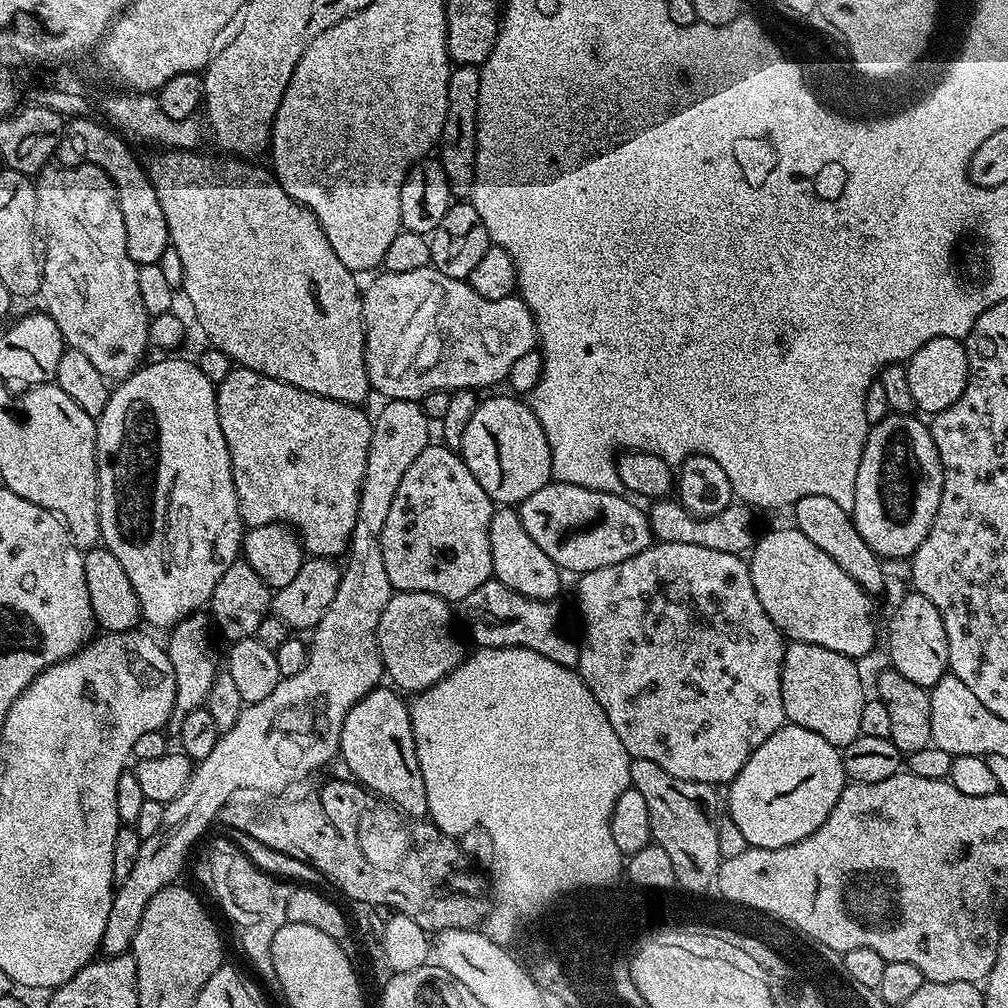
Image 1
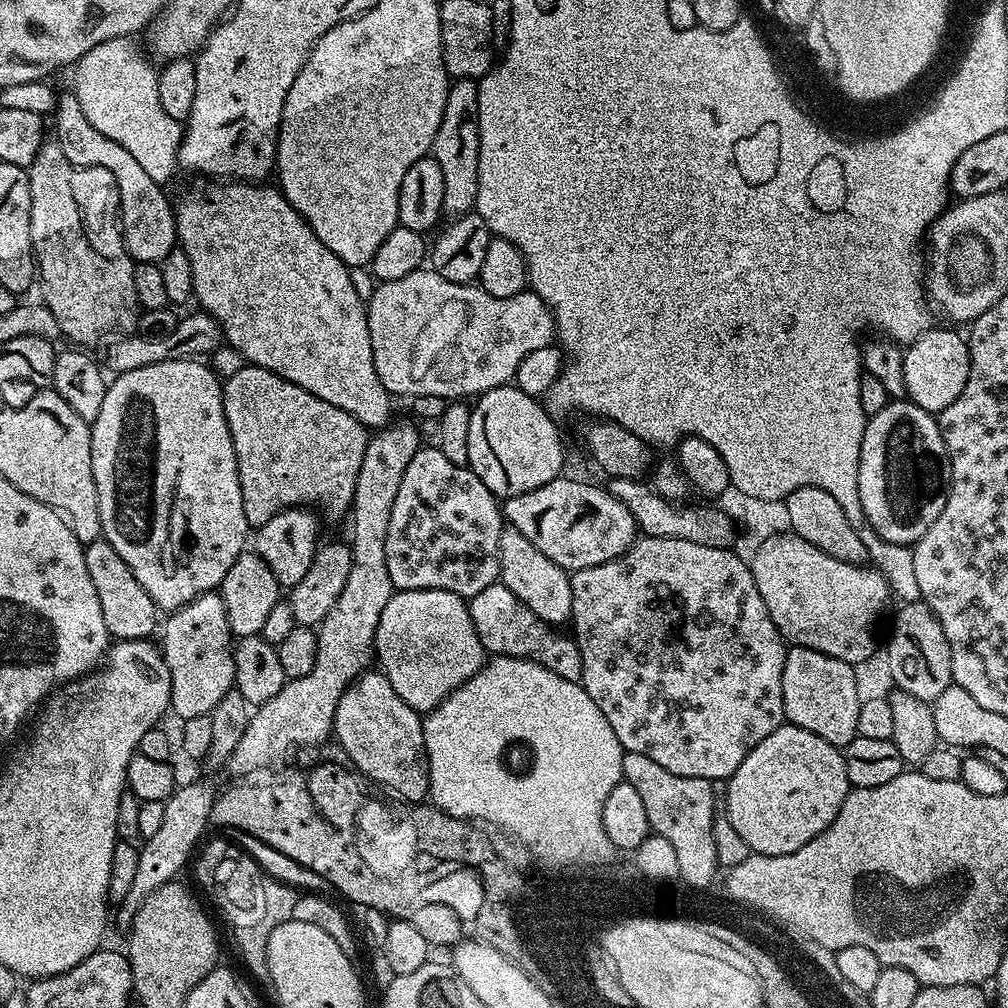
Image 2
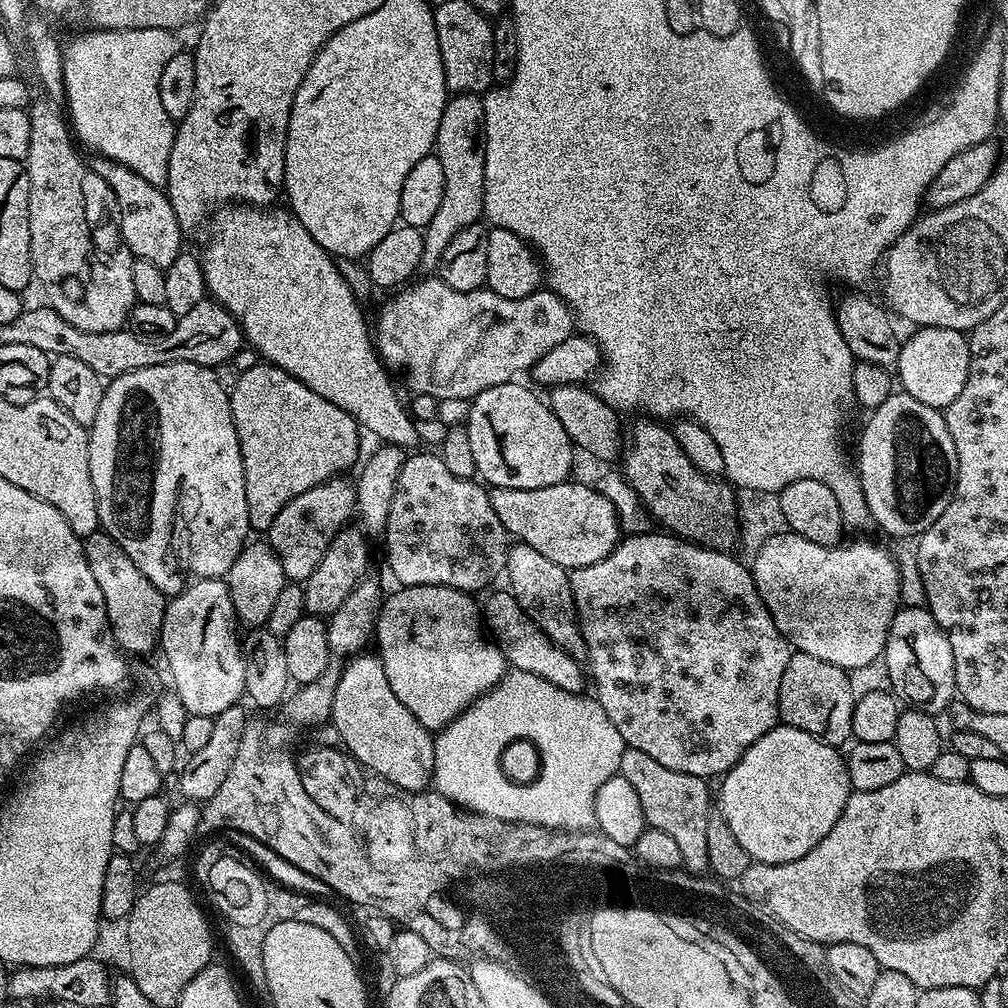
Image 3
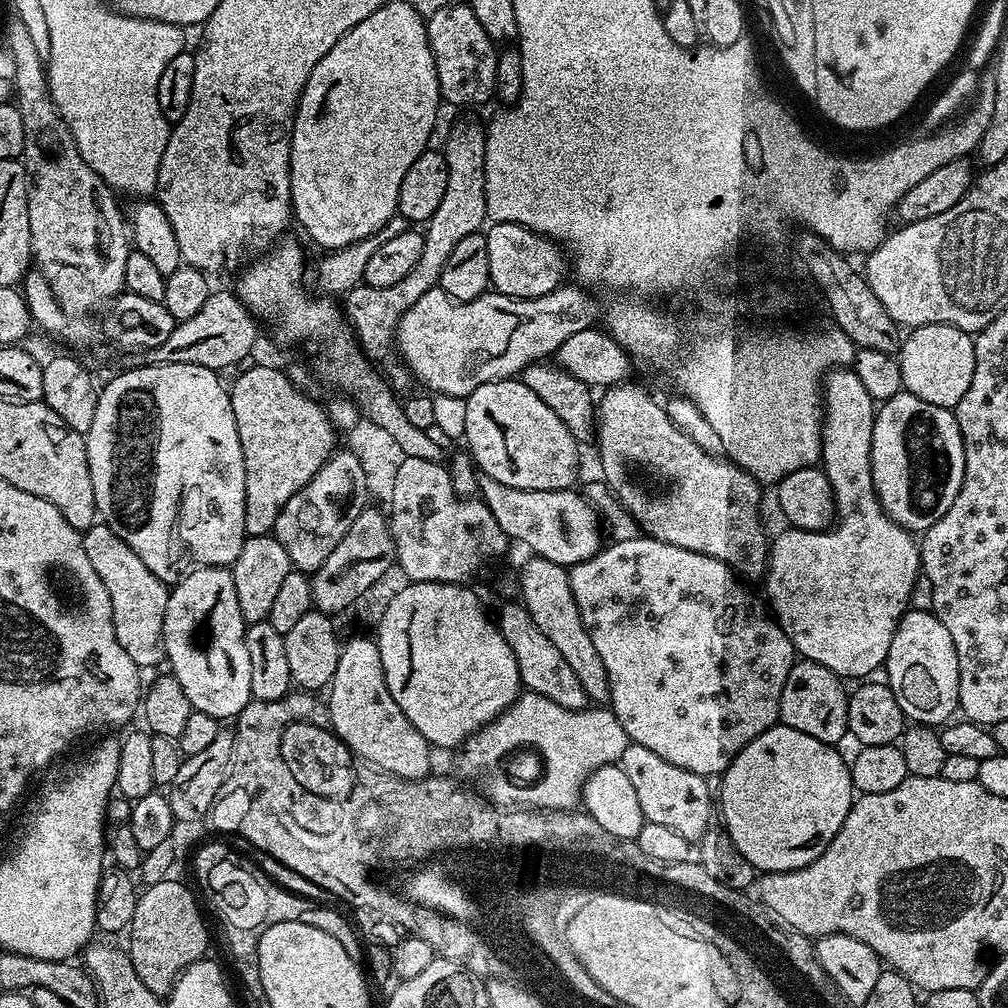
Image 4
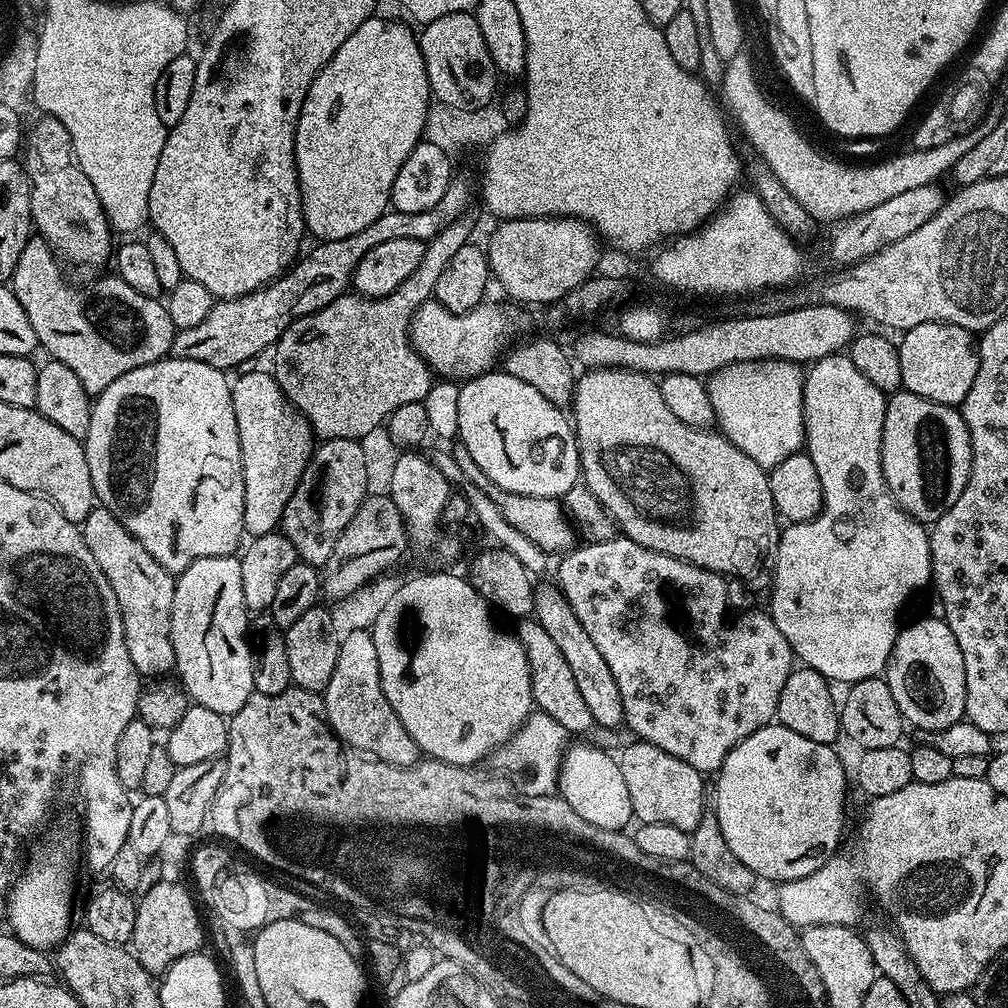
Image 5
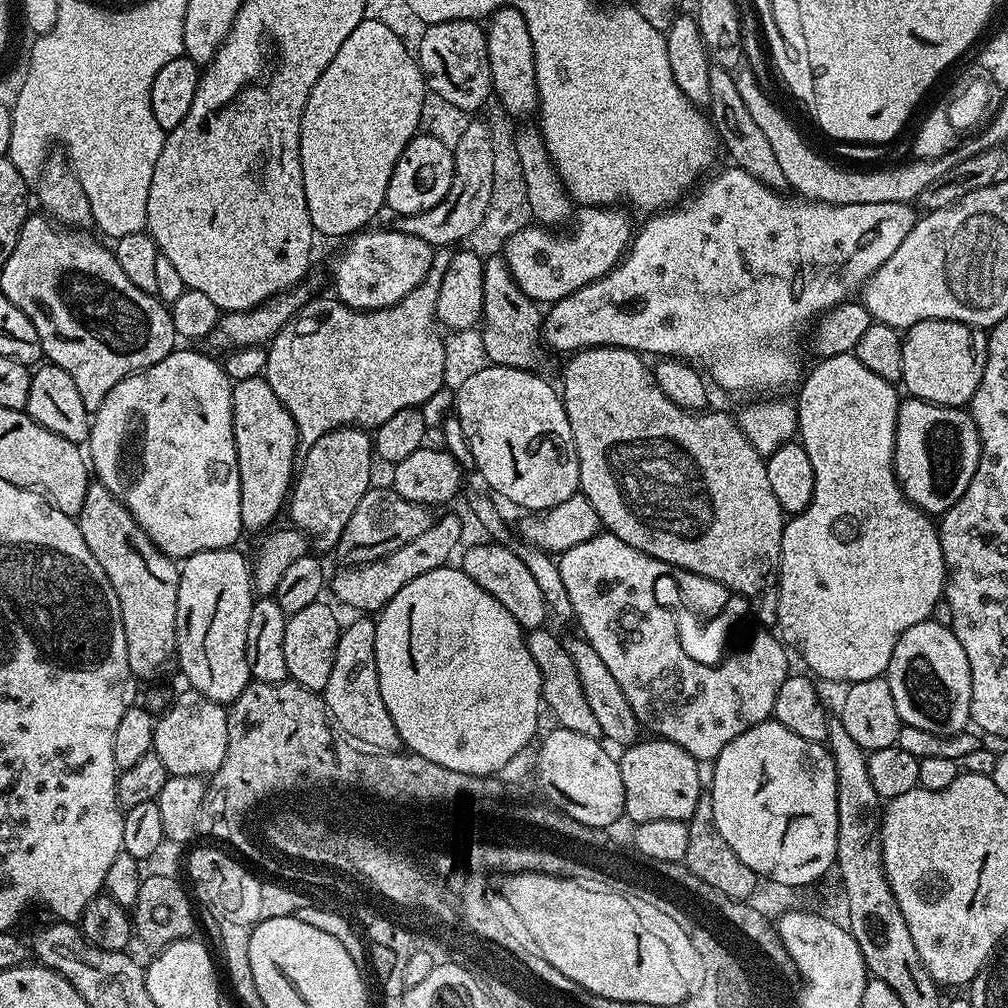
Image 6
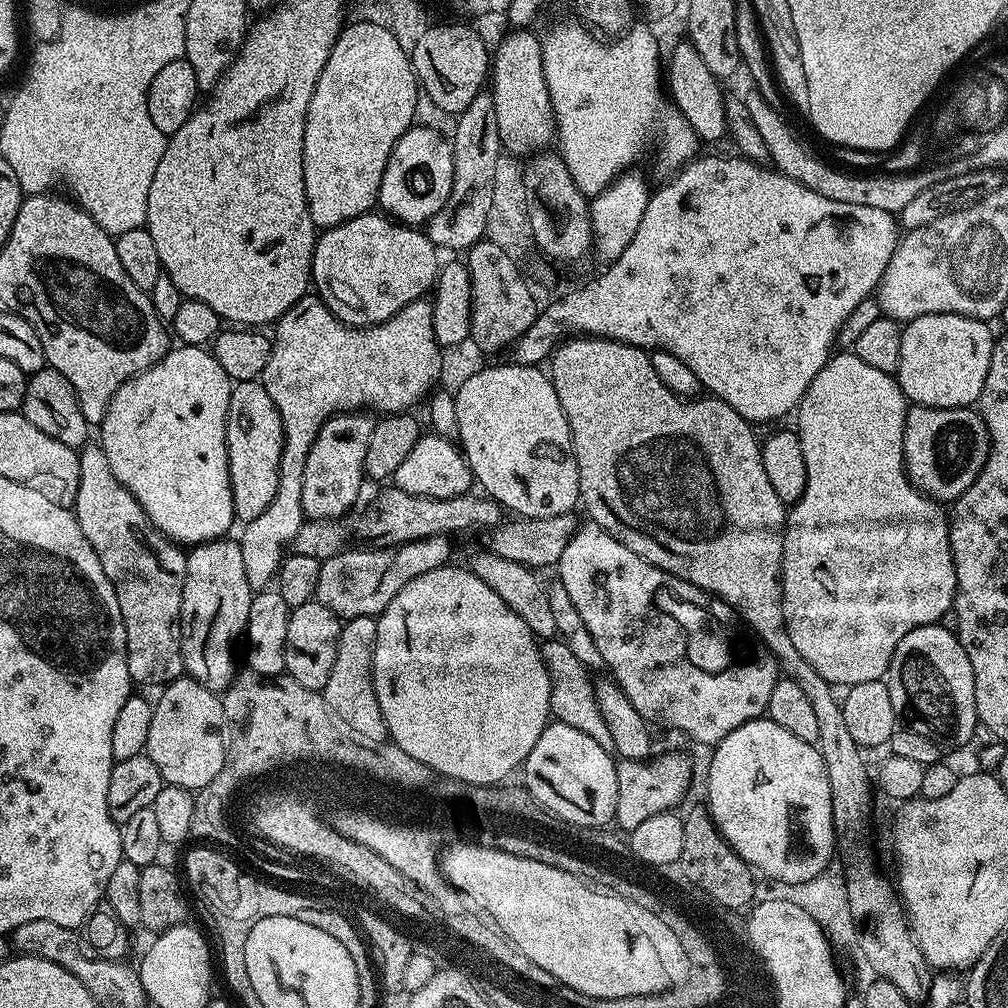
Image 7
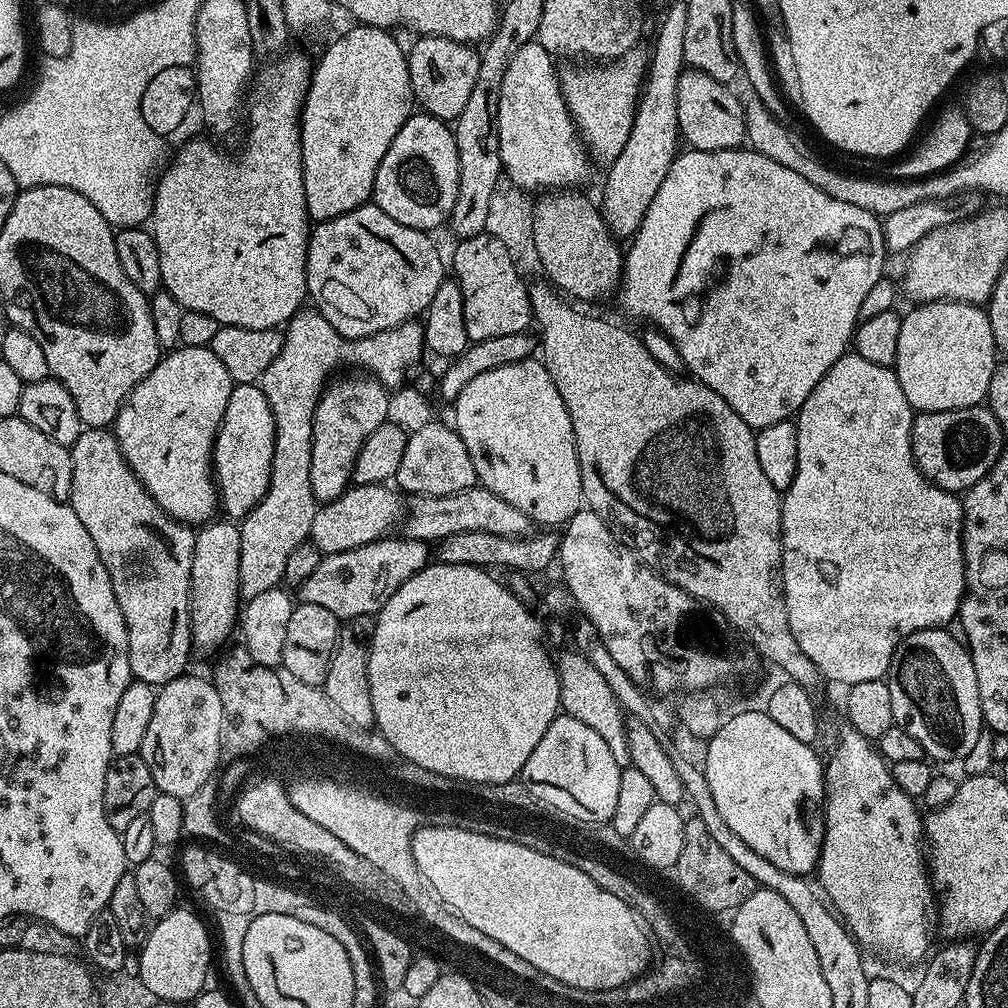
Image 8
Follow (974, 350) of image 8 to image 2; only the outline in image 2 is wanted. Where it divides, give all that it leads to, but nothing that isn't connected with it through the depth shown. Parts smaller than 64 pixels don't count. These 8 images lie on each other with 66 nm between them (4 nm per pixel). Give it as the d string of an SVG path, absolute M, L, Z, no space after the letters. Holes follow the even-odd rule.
M929 327L917 340L903 349L906 396L922 410L938 414L950 406L962 394L966 378L970 374L968 341L963 335L948 328Z

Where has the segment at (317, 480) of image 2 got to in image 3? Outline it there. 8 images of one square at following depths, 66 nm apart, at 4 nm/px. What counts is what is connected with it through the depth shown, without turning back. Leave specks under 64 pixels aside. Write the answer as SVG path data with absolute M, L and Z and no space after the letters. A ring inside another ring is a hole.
M256 362L253 368L248 368L236 380L236 385L231 385L230 410L234 418L234 430L238 434L238 446L242 454L242 470L246 478L246 510L248 511L248 526L253 533L267 533L268 527L274 522L274 518L278 518L278 514L284 509L288 503L294 498L298 498L298 494L302 494L306 490L310 490L319 484L325 484L330 479L339 477L356 459L359 461L360 456L360 436L362 437L362 429L356 420L350 414L346 414L346 410L342 410L338 406L334 406L334 402L326 402L326 398L322 398L322 394L314 394L314 390L310 390L298 378L294 378L290 374L286 374L286 370L282 370L278 366L267 362Z

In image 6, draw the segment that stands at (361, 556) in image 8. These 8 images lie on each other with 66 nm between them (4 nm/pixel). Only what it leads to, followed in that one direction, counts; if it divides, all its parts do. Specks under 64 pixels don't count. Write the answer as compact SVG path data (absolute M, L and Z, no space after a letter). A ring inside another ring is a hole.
M454 512L442 517L438 516L431 527L423 531L414 542L408 542L398 550L384 555L374 562L341 567L333 580L330 580L332 588L339 603L350 605L359 612L383 609L392 600L394 594L405 585L408 585L414 578L429 573L430 570L445 567L451 560L450 556L457 548L462 534L464 524L461 518Z

